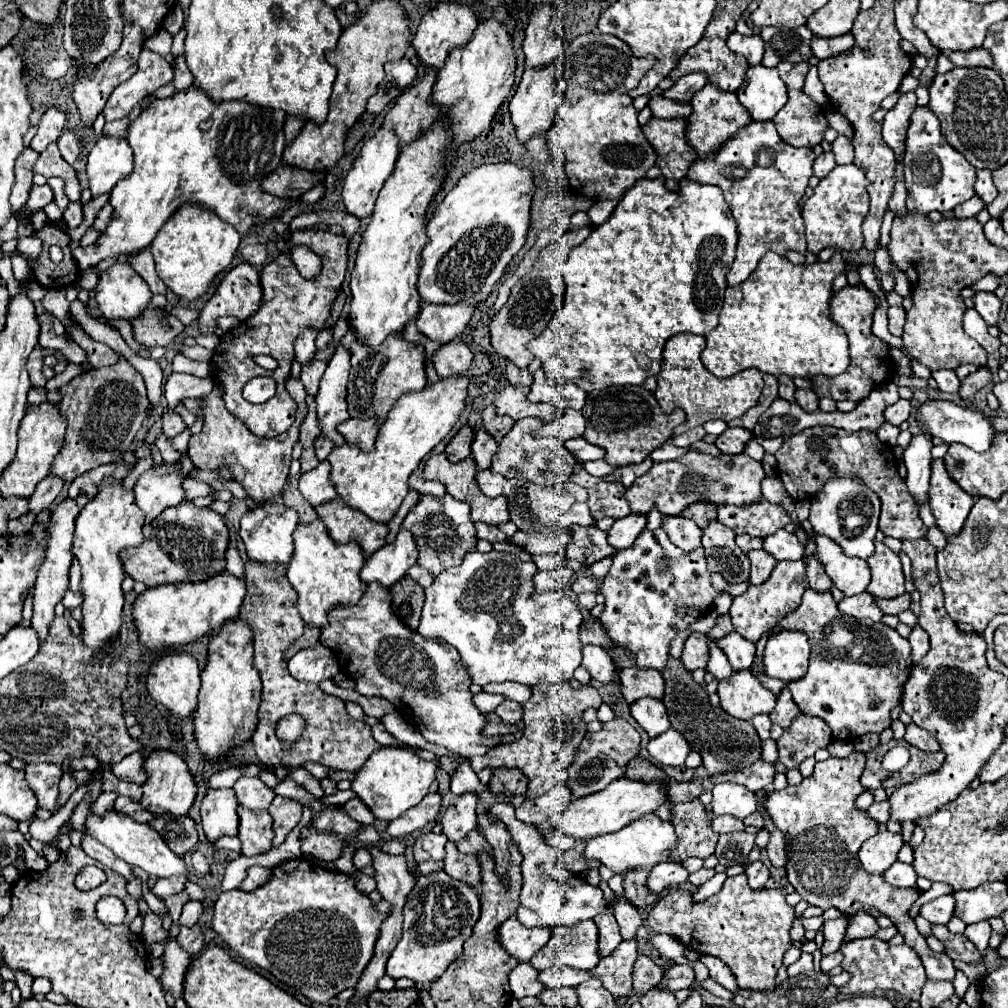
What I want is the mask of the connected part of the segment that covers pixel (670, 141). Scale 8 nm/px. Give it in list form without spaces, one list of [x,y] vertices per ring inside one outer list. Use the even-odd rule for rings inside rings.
[[[652,118],[646,126],[642,126],[644,136],[656,146],[660,156],[658,168],[666,176],[666,188],[680,188],[680,180],[686,176],[690,164],[696,160],[696,150],[686,140],[688,120],[684,118]]]

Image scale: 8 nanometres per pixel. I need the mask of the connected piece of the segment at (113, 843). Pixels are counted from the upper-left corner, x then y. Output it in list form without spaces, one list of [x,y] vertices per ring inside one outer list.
[[[110,810],[106,816],[98,816],[98,814],[88,814],[84,828],[88,832],[88,836],[96,838],[98,842],[102,842],[106,848],[110,848],[118,858],[122,858],[124,862],[128,862],[130,866],[138,866],[144,872],[148,872],[148,876],[156,876],[156,878],[168,878],[174,874],[186,874],[186,864],[180,856],[176,856],[166,842],[160,838],[160,834],[150,828],[148,824],[136,822],[134,818],[130,818],[128,814],[122,812],[114,812]]]

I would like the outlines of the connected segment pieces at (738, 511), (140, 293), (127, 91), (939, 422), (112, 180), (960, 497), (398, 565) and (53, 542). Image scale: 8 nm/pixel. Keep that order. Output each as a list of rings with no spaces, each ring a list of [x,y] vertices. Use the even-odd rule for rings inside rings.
[[[765,498],[746,506],[728,506],[718,508],[718,522],[728,528],[734,528],[738,534],[750,534],[766,538],[791,522],[790,514],[782,507],[769,503]]]
[[[118,260],[114,266],[100,274],[96,286],[96,302],[100,312],[106,318],[124,318],[132,320],[148,306],[152,292],[144,278],[134,272],[124,260]]]
[[[144,48],[138,60],[138,70],[132,78],[122,82],[108,98],[106,108],[104,108],[104,118],[106,122],[124,118],[130,114],[130,110],[144,102],[156,88],[168,84],[174,78],[174,72],[168,64],[166,58],[160,54]]]
[[[928,402],[924,406],[920,406],[920,414],[918,414],[918,422],[922,424],[922,428],[926,432],[930,432],[932,436],[942,438],[946,444],[964,444],[976,452],[986,452],[996,438],[996,428],[992,426],[992,420],[982,416],[976,410],[968,410],[962,406],[956,406],[952,402]]]
[[[100,136],[88,154],[88,182],[92,196],[110,192],[122,178],[132,172],[132,148],[126,138]]]
[[[932,460],[932,474],[930,474],[930,490],[928,502],[936,524],[946,536],[960,532],[964,520],[974,504],[972,496],[968,496],[946,472],[944,460]]]
[[[400,530],[392,544],[382,546],[372,556],[368,556],[360,578],[364,584],[380,582],[382,586],[390,588],[396,580],[404,578],[408,568],[414,566],[418,560],[418,548],[410,530]]]
[[[72,498],[62,500],[50,516],[50,524],[46,528],[48,532],[48,544],[44,548],[44,562],[38,570],[38,578],[36,578],[36,586],[34,586],[34,616],[32,616],[32,626],[36,628],[40,642],[44,642],[44,636],[48,634],[48,626],[54,620],[54,606],[62,600],[64,592],[68,590],[68,572],[70,572],[70,564],[72,564],[72,538],[74,538],[74,518],[78,516],[80,508],[76,508],[76,502]]]

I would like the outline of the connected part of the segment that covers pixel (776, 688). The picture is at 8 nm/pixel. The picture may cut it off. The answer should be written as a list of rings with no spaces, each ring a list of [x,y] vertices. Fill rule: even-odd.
[[[756,664],[752,666],[752,672],[754,672],[754,674],[760,678],[760,682],[764,682],[764,686],[766,686],[768,690],[772,690],[776,696],[778,696],[778,694],[782,692],[782,688],[786,686],[786,684],[784,684],[782,680],[778,680],[778,678],[766,678],[766,676],[760,672],[760,668],[758,668]]]

